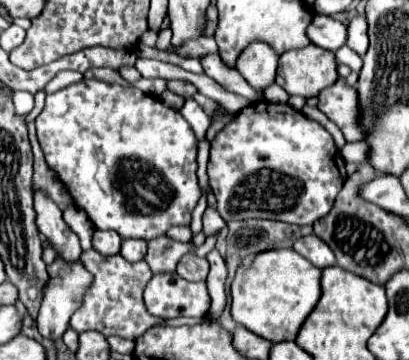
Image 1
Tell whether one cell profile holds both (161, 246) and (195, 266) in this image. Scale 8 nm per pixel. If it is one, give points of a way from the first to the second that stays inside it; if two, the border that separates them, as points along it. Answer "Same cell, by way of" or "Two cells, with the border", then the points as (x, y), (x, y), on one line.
Two cells, with the border (176, 272), (180, 259), (183, 258), (184, 255), (187, 255), (188, 253), (195, 252)

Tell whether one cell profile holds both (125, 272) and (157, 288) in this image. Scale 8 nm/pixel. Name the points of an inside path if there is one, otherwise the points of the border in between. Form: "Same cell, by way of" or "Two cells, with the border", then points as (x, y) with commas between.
Two cells, with the border (153, 274), (143, 294), (145, 306), (150, 315), (155, 315), (157, 318), (164, 318), (165, 320)

